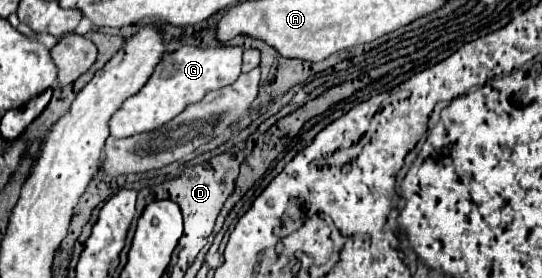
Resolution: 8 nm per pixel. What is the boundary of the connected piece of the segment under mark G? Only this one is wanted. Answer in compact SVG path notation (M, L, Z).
M181 46L175 52L165 52L141 92L127 98L121 110L111 118L111 134L117 138L127 138L161 128L163 124L173 120L185 106L199 102L205 92L233 84L233 80L237 80L241 74L241 58L241 46Z

